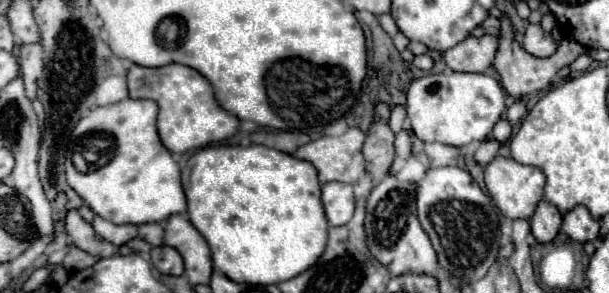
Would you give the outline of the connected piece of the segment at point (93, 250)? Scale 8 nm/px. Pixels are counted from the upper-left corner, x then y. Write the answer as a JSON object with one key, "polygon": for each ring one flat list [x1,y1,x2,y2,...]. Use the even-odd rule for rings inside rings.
{"polygon":[[70,210,66,216,66,234,72,238,72,244,96,258,108,258,108,256,116,256,120,254,120,250,102,240,100,236,96,236,94,228,82,220,82,216,78,214,78,210]]}

